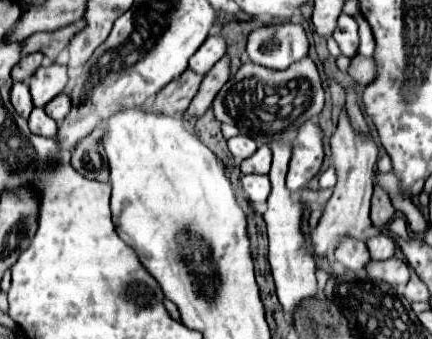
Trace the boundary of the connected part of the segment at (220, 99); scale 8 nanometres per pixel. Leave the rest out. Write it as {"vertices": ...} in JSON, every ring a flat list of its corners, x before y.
{"vertices":[[304,57,284,71,244,63,238,73,220,89,212,107,218,121,234,123,240,133,262,145,272,143,284,131,296,131,306,119,316,117,324,107,324,89,318,67,310,57]]}

